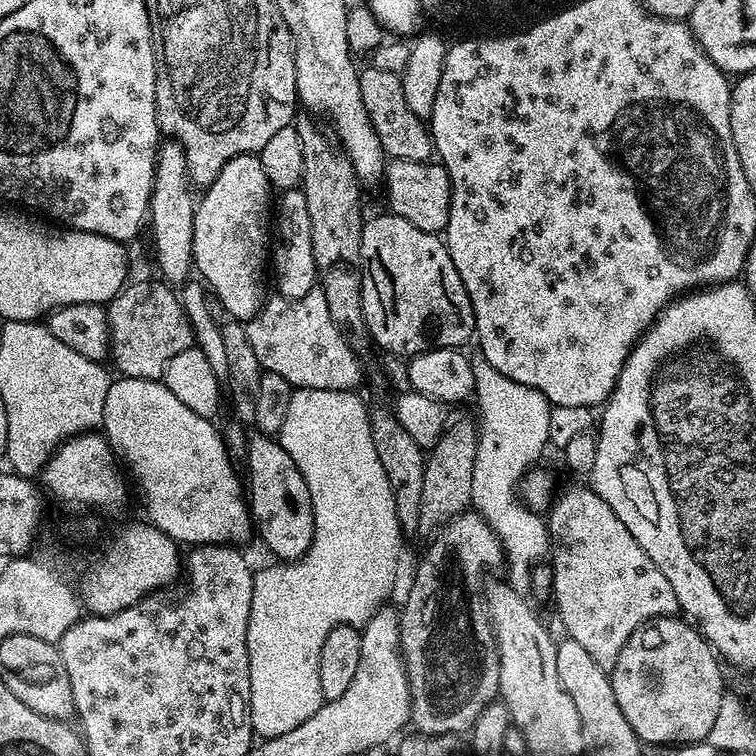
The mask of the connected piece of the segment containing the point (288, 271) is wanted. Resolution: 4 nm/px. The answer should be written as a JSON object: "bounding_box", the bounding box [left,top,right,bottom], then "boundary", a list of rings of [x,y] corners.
{"bounding_box":[270,186,318,299],"boundary":[[[297,186],[283,189],[279,196],[274,204],[274,243],[270,248],[270,268],[276,271],[275,291],[286,299],[300,299],[318,284],[314,246],[310,242],[310,214],[306,211],[306,194],[303,187]]]}

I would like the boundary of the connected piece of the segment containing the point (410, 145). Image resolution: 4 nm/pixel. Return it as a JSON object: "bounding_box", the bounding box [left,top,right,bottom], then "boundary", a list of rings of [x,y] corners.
{"bounding_box":[360,66,434,160],"boundary":[[[371,66],[365,68],[360,72],[362,106],[366,106],[366,114],[374,126],[374,134],[378,134],[378,142],[382,142],[385,157],[394,160],[432,160],[434,149],[429,125],[420,120],[414,110],[410,110],[399,75]]]}

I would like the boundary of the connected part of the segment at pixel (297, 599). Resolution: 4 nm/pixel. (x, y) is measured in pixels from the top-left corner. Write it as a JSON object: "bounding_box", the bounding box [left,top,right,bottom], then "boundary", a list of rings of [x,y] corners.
{"bounding_box":[246,388,400,738],"boundary":[[[297,388],[293,391],[287,407],[285,421],[278,433],[280,445],[286,450],[290,458],[294,458],[294,466],[306,478],[308,487],[308,497],[312,500],[312,513],[314,514],[314,534],[306,554],[299,560],[291,562],[273,563],[273,568],[264,568],[255,573],[252,578],[252,597],[250,598],[250,620],[246,630],[246,642],[248,643],[248,653],[250,654],[250,706],[248,707],[248,717],[252,719],[252,731],[257,737],[267,738],[269,736],[281,736],[294,726],[302,726],[310,714],[314,714],[324,704],[322,686],[318,683],[318,658],[322,658],[322,642],[326,642],[326,634],[334,630],[339,624],[350,624],[353,626],[363,626],[367,624],[369,618],[382,607],[385,607],[388,595],[392,592],[392,587],[396,584],[396,571],[400,568],[400,523],[398,514],[394,510],[394,494],[390,490],[390,482],[382,470],[382,466],[375,462],[370,462],[370,420],[367,415],[359,416],[352,412],[347,416],[348,404],[344,400],[338,400],[338,394],[334,390],[328,389],[308,389]]]}

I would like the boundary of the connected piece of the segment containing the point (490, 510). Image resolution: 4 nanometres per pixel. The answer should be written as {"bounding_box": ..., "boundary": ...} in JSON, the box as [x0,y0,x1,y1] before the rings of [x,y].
{"bounding_box":[470,355,554,580],"boundary":[[[473,355],[471,362],[474,370],[474,401],[480,407],[474,474],[470,476],[471,507],[480,513],[499,537],[500,544],[504,547],[506,568],[512,571],[511,579],[528,580],[532,576],[532,563],[539,556],[549,555],[550,541],[545,517],[537,509],[528,507],[522,499],[521,488],[524,473],[539,461],[536,459],[543,454],[544,447],[548,444],[548,435],[551,434],[554,423],[553,405],[538,390],[524,386],[522,382],[514,382],[514,378],[506,378],[506,374],[494,370],[494,366],[490,366],[484,356]]]}

